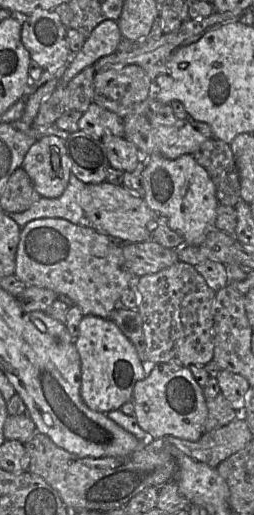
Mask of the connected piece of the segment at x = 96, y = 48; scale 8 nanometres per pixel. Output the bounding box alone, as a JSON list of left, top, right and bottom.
[61,20,122,87]

